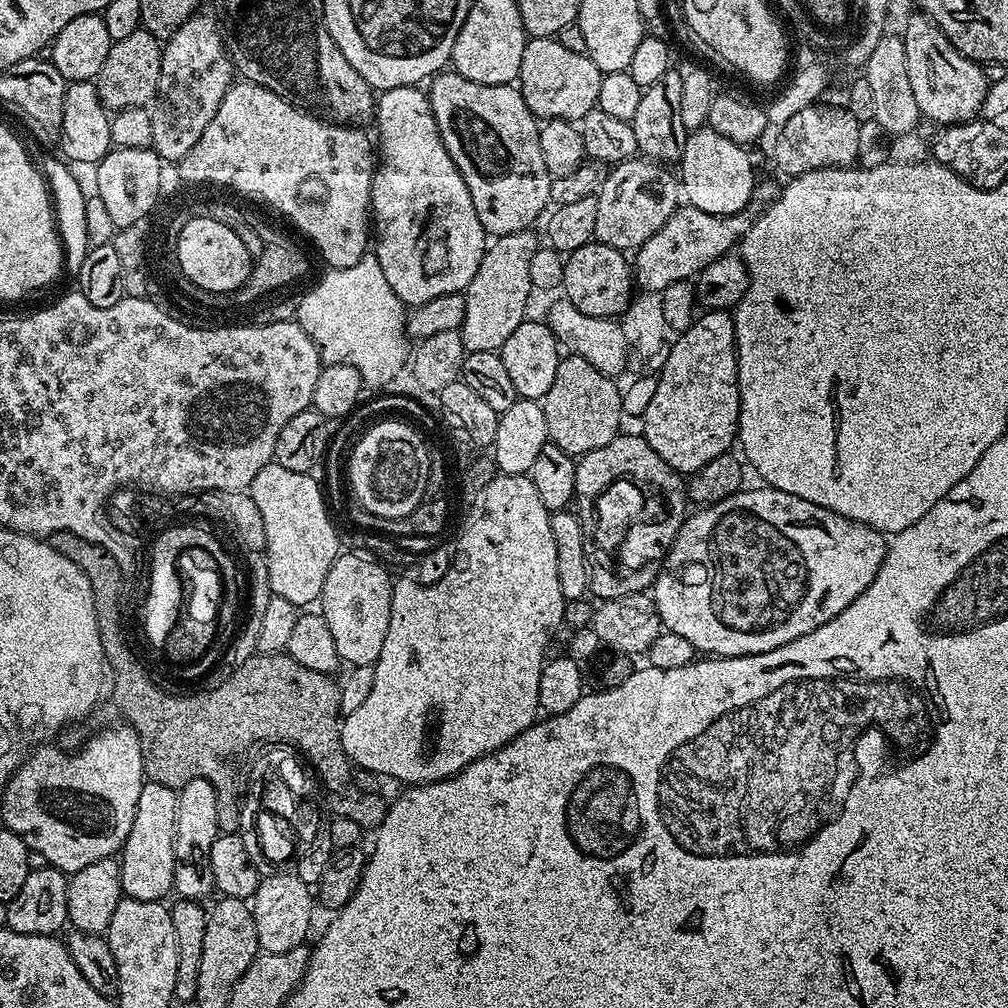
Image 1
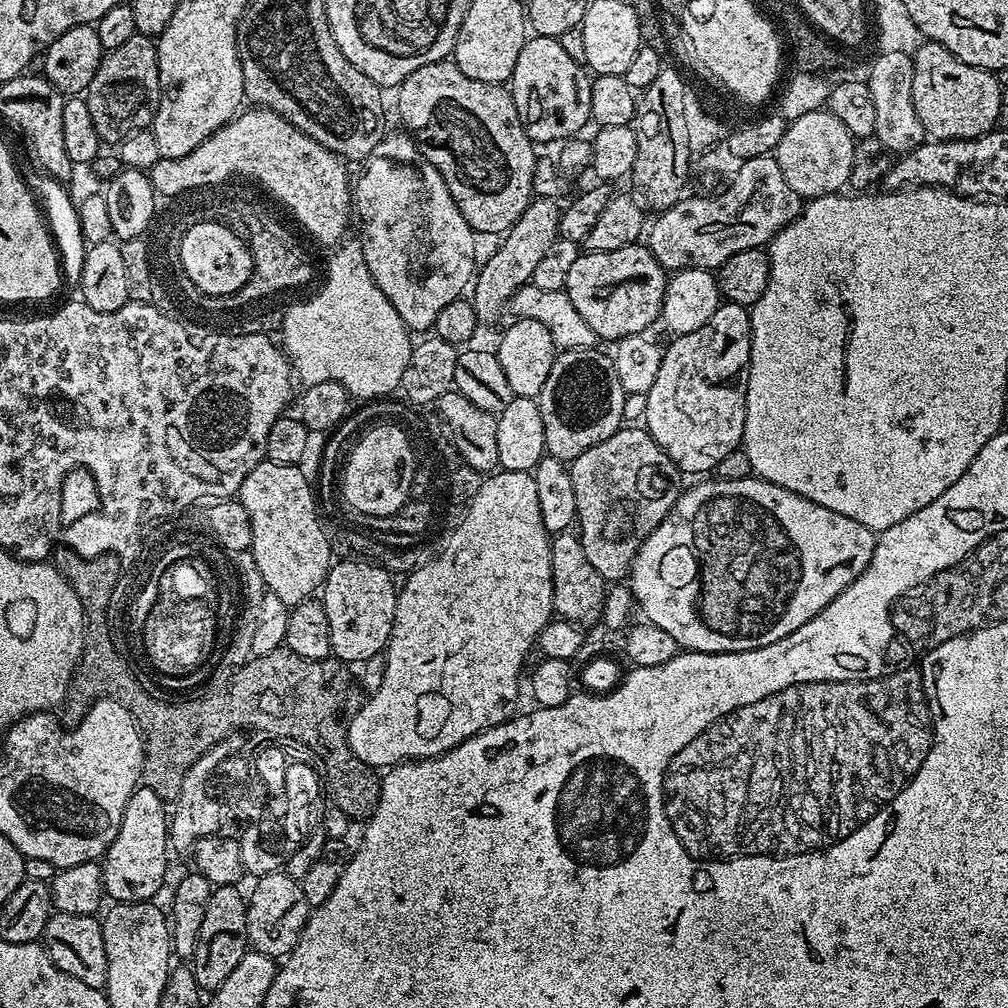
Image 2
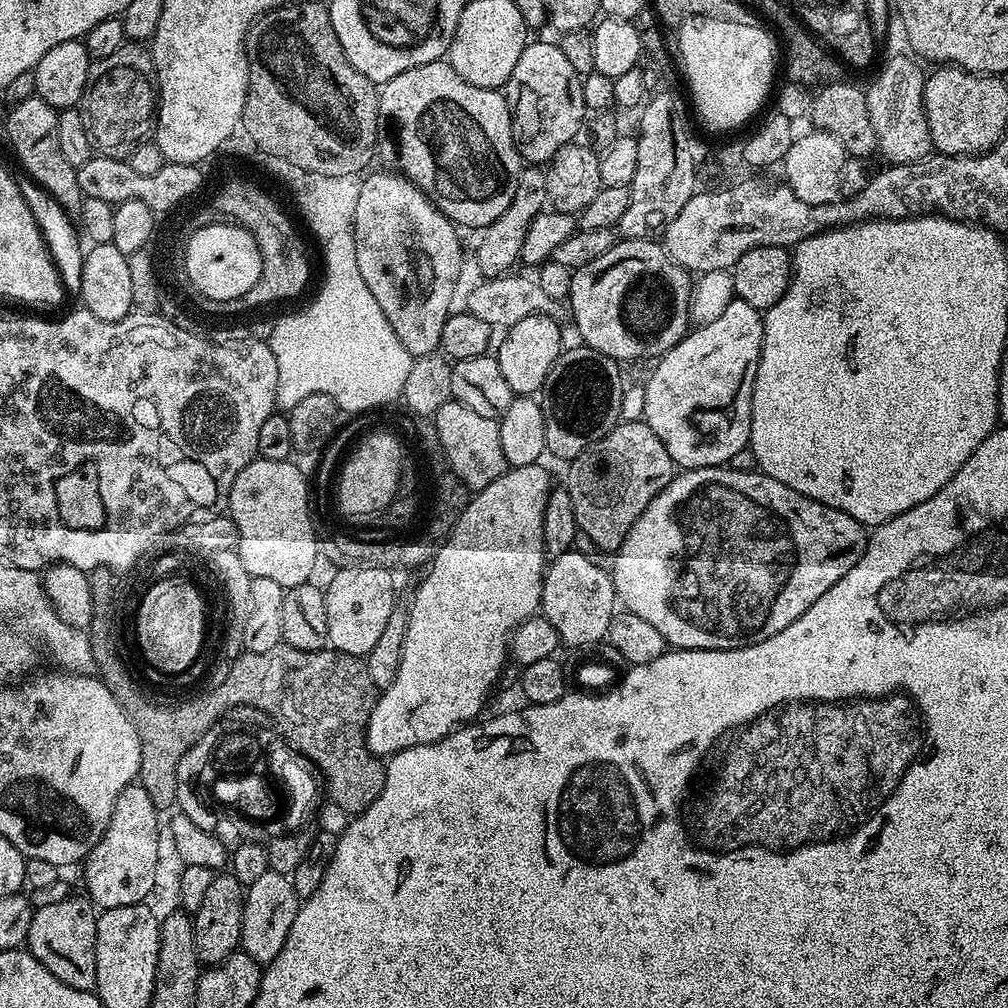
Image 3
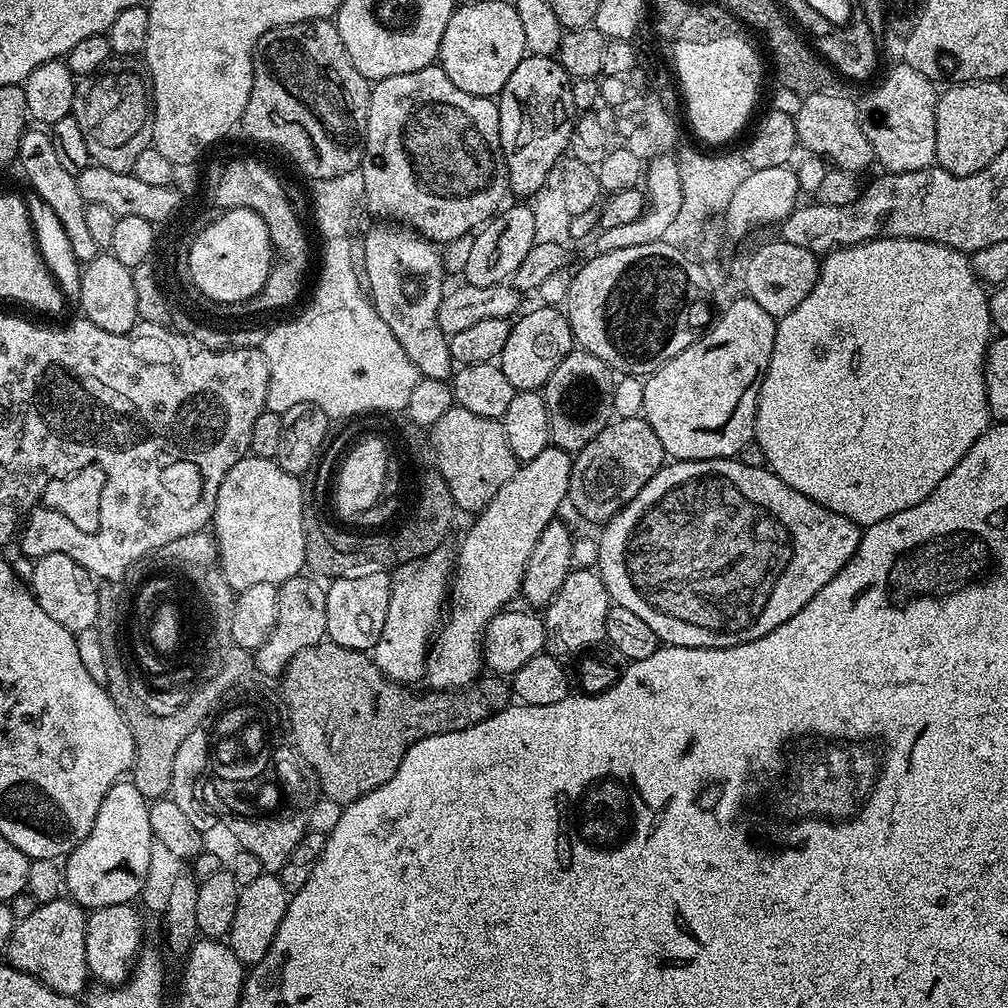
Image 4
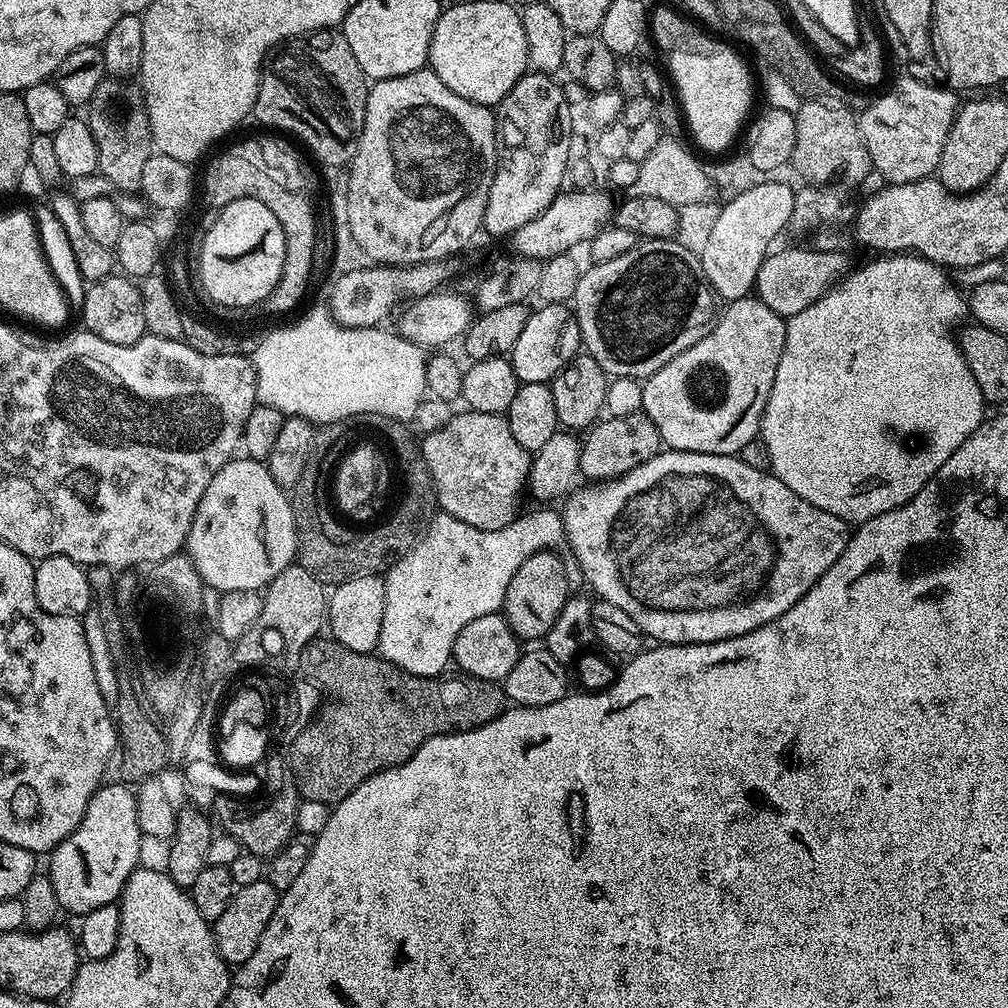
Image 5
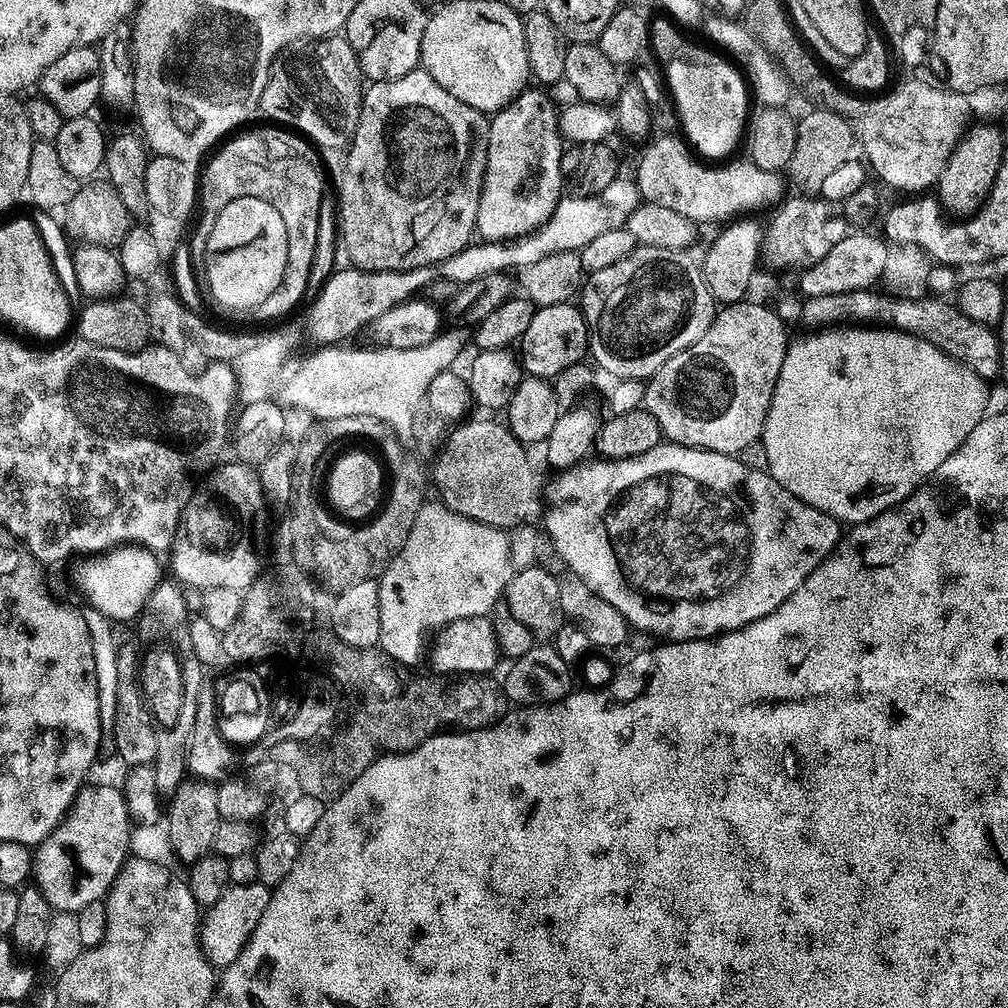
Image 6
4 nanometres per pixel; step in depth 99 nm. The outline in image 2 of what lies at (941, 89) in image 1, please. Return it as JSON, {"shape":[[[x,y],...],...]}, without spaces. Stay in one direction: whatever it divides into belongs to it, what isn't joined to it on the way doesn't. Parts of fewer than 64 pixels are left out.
{"shape":[[[929,40],[921,43],[911,53],[914,74],[914,110],[918,110],[918,122],[922,122],[925,137],[934,140],[973,140],[993,131],[1000,122],[1000,110],[1006,103],[1005,93],[996,81],[995,71],[962,62],[946,46]]]}

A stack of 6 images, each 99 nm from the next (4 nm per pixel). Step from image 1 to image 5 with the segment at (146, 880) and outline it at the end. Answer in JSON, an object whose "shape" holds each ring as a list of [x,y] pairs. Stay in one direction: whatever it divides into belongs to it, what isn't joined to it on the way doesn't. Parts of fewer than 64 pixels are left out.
{"shape":[[[107,784],[97,788],[82,822],[47,857],[46,873],[65,913],[83,914],[103,904],[116,904],[130,874],[141,863],[136,793],[131,787]]]}

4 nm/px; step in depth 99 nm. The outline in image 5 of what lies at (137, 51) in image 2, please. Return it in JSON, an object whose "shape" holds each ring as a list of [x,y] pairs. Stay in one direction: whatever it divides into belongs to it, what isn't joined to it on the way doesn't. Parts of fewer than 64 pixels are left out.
{"shape":[[[105,78],[89,98],[86,111],[90,134],[94,136],[94,146],[98,148],[99,175],[106,177],[113,189],[121,193],[139,193],[142,166],[154,151],[150,118],[139,83],[128,78]]]}

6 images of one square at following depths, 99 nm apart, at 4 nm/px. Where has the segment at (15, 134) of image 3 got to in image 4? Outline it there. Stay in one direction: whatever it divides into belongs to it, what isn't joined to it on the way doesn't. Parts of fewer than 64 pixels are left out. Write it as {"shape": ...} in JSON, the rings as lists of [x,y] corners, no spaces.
{"shape":[[[28,126],[25,129],[21,136],[19,164],[25,178],[28,179],[30,186],[28,188],[38,198],[42,198],[42,201],[54,210],[56,217],[62,222],[78,263],[81,266],[89,264],[95,256],[101,255],[102,249],[98,246],[98,242],[94,242],[86,223],[86,204],[82,198],[82,190],[78,190],[75,175],[70,170],[64,169],[62,162],[58,162],[58,153],[54,150],[51,131],[40,126]]]}

